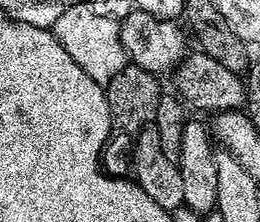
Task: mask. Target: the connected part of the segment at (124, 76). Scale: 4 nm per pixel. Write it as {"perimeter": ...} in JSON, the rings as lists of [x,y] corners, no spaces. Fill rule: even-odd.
{"perimeter":[[[129,62],[111,79],[108,85],[105,85],[114,135],[109,137],[101,152],[101,169],[107,172],[109,176],[124,178],[129,175],[133,138],[141,129],[149,127],[156,119],[158,102],[162,95],[158,80],[159,77],[155,73],[143,70],[137,64]]]}

